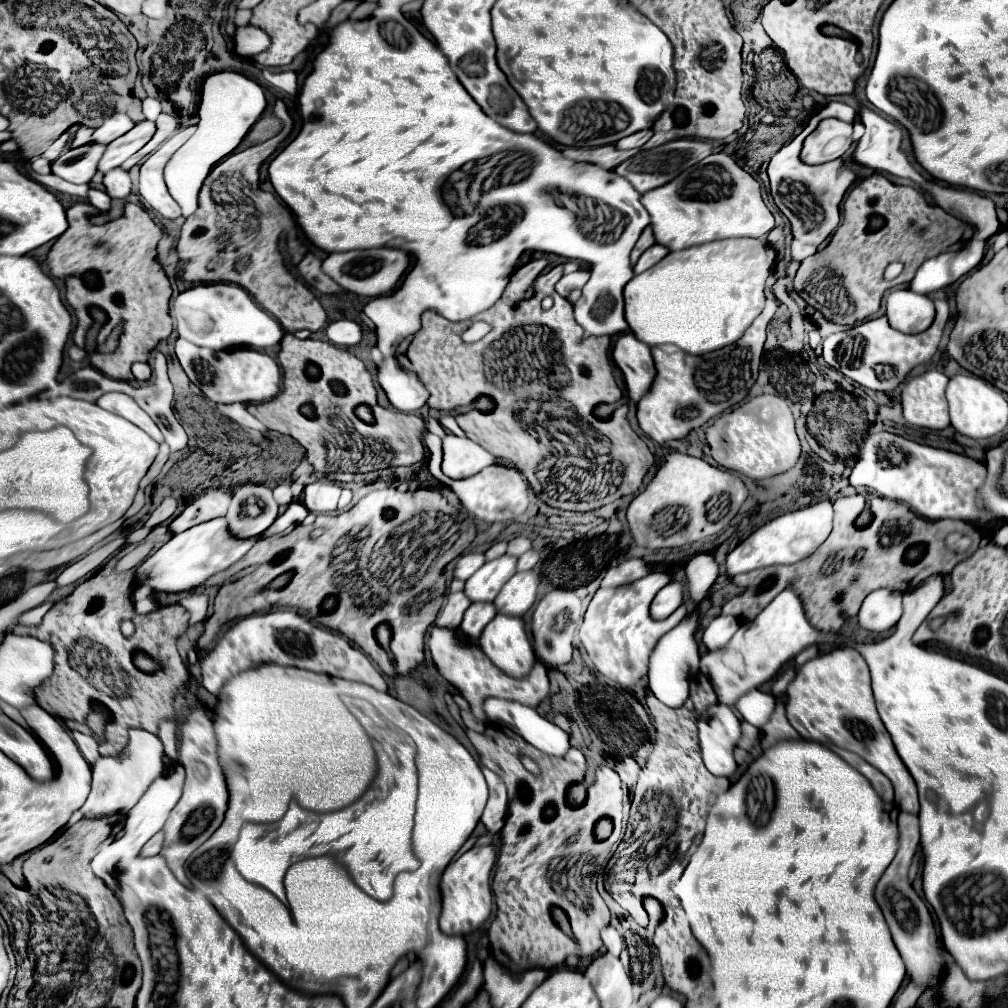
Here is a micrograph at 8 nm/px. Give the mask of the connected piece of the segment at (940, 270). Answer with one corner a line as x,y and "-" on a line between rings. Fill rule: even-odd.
971,239
956,252
945,252
925,260
909,282
909,290
917,294
929,294
943,286
957,282
961,276
969,274
986,252
986,241

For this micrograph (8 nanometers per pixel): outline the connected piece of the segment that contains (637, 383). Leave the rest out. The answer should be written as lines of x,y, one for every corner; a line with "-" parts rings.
623,334
617,338
611,356
617,368
623,372
629,400
637,404
641,396
651,388
655,378
651,348
647,344
641,344
635,336

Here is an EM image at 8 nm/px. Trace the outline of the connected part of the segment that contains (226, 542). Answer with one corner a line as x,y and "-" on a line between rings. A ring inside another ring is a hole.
213,518
209,522
197,524
185,532
175,534
167,544
163,544
155,554
151,554
145,562
139,564
135,572
135,580
143,586
149,586
153,592
189,592
199,586
205,586
205,582
233,566
237,560
241,560
249,548
253,546
253,540
237,540
227,530
225,518

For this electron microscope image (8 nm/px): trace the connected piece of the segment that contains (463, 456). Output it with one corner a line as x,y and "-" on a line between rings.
451,432
443,436
441,470
449,478
469,478
483,468
495,464
497,458
469,438
459,438

